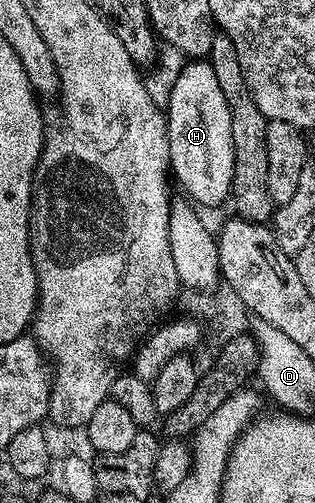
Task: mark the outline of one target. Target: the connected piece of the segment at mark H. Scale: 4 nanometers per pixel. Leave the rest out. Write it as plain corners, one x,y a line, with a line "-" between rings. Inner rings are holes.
189,60
186,61
184,68
179,72
179,78
175,80
175,88
171,88
171,100
167,107
167,121
169,124
169,165
172,177
182,186
184,193
198,207
217,206
221,201
230,197
233,188
233,173
235,172
235,144
231,140
231,112
227,108
227,99
224,98
222,90
219,89
219,80
215,80
215,72
211,68
208,60

